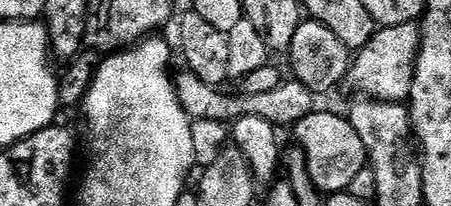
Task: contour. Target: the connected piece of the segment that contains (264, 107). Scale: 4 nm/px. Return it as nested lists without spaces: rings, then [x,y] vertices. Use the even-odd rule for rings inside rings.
[[[183,71],[183,74],[180,77],[176,76],[173,82],[175,94],[179,97],[179,106],[192,119],[207,118],[222,123],[234,123],[241,117],[259,116],[276,127],[282,127],[282,125],[293,127],[298,121],[305,119],[317,109],[316,94],[294,79],[284,80],[277,87],[273,87],[273,91],[269,91],[265,95],[238,95],[239,97],[234,97],[231,93],[222,93],[224,91],[222,88],[207,85],[190,71]]]

